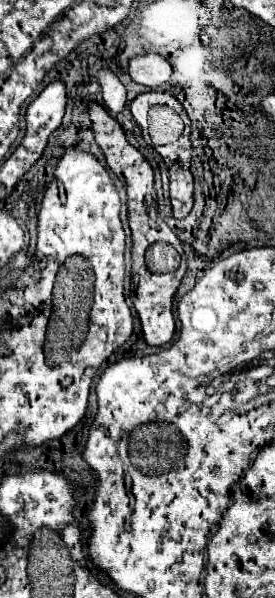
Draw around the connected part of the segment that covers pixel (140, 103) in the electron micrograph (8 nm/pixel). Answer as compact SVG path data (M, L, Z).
M144 92L144 94L138 94L138 96L132 100L132 104L130 104L130 112L132 112L134 120L140 124L144 138L148 136L148 134L146 134L146 128L148 128L148 108L150 108L152 104L166 104L166 106L174 108L182 118L186 118L186 112L184 112L182 104L180 104L170 92Z

